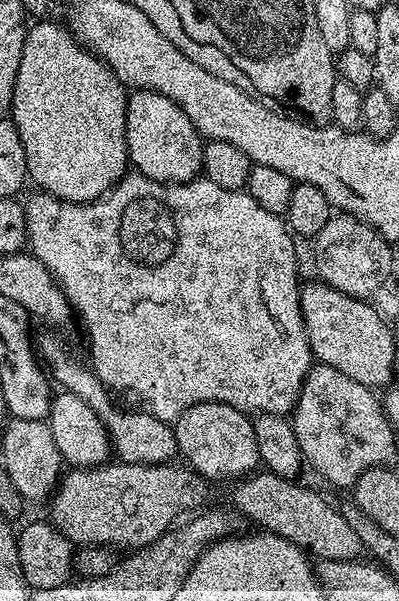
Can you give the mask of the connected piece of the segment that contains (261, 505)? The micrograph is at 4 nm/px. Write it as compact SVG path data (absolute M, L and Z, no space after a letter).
M255 472L233 483L233 509L249 521L251 518L252 521L259 522L263 531L279 534L281 538L286 538L309 552L315 559L324 562L352 562L361 559L364 554L362 541L360 536L356 536L352 524L348 524L341 509L337 505L334 507L324 495L317 494L306 486L297 486L298 484L297 481L269 472Z

